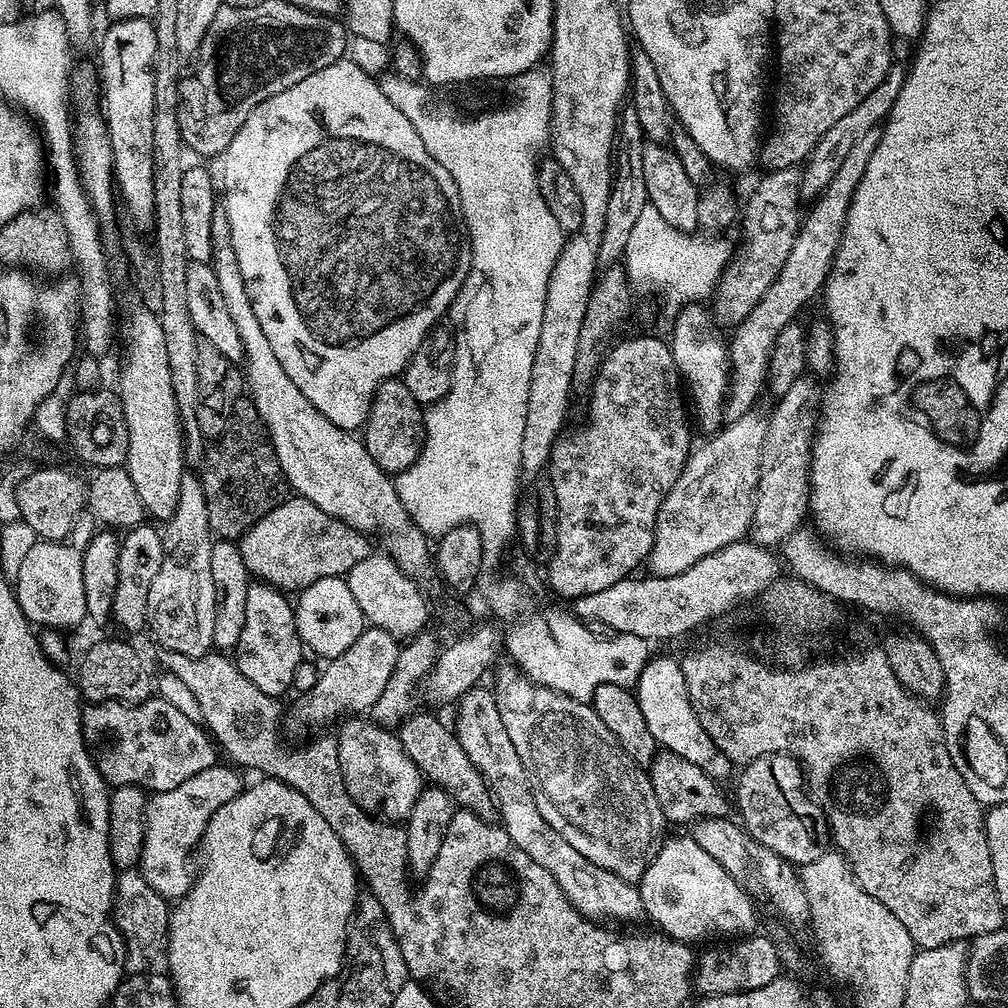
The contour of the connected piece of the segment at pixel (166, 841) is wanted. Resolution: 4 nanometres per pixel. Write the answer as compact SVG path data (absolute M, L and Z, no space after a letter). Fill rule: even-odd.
M217 762L210 766L210 770L202 770L202 774L194 774L194 778L186 778L182 786L155 793L149 799L148 809L144 811L144 841L138 867L142 878L146 878L146 882L150 882L164 900L179 902L192 889L194 872L188 869L188 863L191 860L193 863L194 853L199 849L210 818L242 790L239 774L235 767Z

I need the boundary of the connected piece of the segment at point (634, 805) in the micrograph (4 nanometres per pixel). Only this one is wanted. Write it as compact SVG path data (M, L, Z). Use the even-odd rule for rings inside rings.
M509 666L497 678L494 695L496 709L502 718L502 726L506 726L506 734L510 734L510 738L514 742L514 750L518 750L518 758L522 758L522 766L528 771L528 781L532 787L534 802L538 806L538 814L542 814L542 818L546 818L549 826L558 830L558 834L562 834L562 838L566 838L566 842L570 842L570 846L574 846L574 850L578 850L578 854L582 854L590 862L594 862L614 874L618 874L618 878L639 882L646 874L650 862L654 862L658 850L666 839L666 833L664 833L666 821L662 810L658 806L658 798L654 798L654 786L650 786L647 771L641 765L636 764L634 758L622 750L618 738L614 738L614 734L610 734L610 730L606 730L606 726L602 726L602 718L598 718L598 714L592 708L591 703L575 700L566 694L544 688L541 684L535 684L527 676L518 674L517 669L512 666Z

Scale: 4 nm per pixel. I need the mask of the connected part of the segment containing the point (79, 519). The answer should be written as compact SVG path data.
M87 508L76 514L75 520L76 531L72 536L74 542L37 540L25 555L15 578L16 601L29 623L35 627L65 630L64 628L74 628L87 619L82 558L84 548L95 535L98 524L93 513Z

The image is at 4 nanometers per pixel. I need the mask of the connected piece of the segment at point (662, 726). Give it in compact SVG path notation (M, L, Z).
M653 655L642 670L634 691L638 706L642 706L646 726L650 726L650 734L654 734L657 745L663 751L678 754L678 758L686 758L686 762L694 762L694 766L698 766L710 779L717 782L724 782L724 779L734 772L732 761L722 755L718 746L714 746L710 734L702 730L702 722L698 722L690 706L686 678L675 655Z

